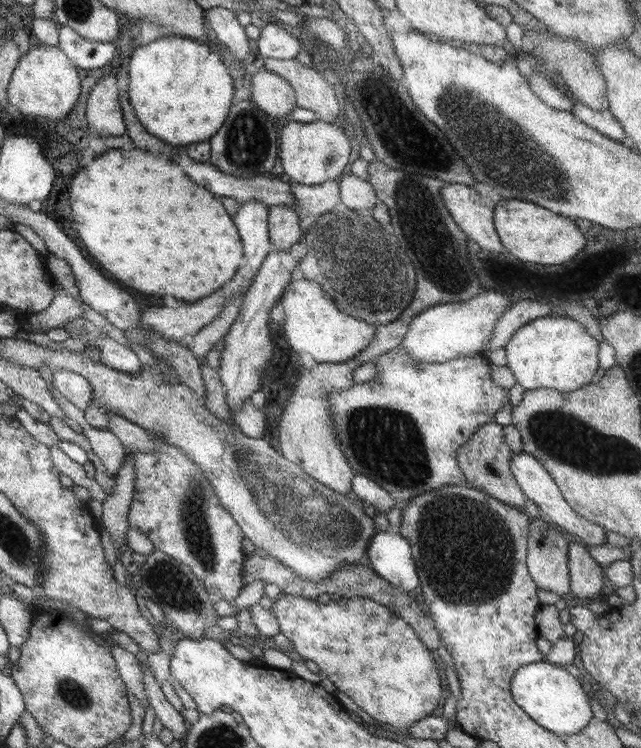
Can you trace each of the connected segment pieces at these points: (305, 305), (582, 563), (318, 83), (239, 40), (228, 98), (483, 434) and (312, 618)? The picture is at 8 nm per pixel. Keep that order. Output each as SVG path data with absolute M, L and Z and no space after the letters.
M306 279L290 282L279 303L286 315L284 331L290 346L296 352L312 354L318 363L344 363L354 359L374 339L374 326L342 313L316 282Z
M570 543L568 568L571 591L580 598L598 599L604 586L604 571L585 544Z
M263 59L262 68L278 74L292 85L298 108L316 112L320 121L338 124L340 101L336 96L336 90L324 80L322 74L300 63L298 59Z
M216 6L216 8L205 9L204 18L208 26L216 32L218 42L226 48L228 54L234 55L240 61L248 58L249 38L234 11Z
M176 35L136 48L126 86L142 126L174 146L188 146L214 136L228 118L234 97L232 77L223 58L200 40Z
M495 420L483 424L457 451L458 465L468 485L482 490L486 496L493 496L507 505L522 509L527 498L510 469L510 458L513 452L508 447L502 425L496 423Z
M280 593L272 602L271 613L277 618L282 632L294 645L294 655L315 662L319 670L326 674L326 678L334 682L344 699L355 702L372 718L382 722L382 726L396 732L405 732L416 721L432 716L432 710L438 708L439 698L444 692L437 669L438 662L432 651L420 641L412 626L388 607L360 597L321 603L296 594Z

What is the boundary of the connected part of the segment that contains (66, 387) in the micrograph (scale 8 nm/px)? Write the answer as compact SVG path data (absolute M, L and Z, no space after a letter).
M61 369L53 373L53 386L81 411L88 409L95 398L88 379L70 370Z

